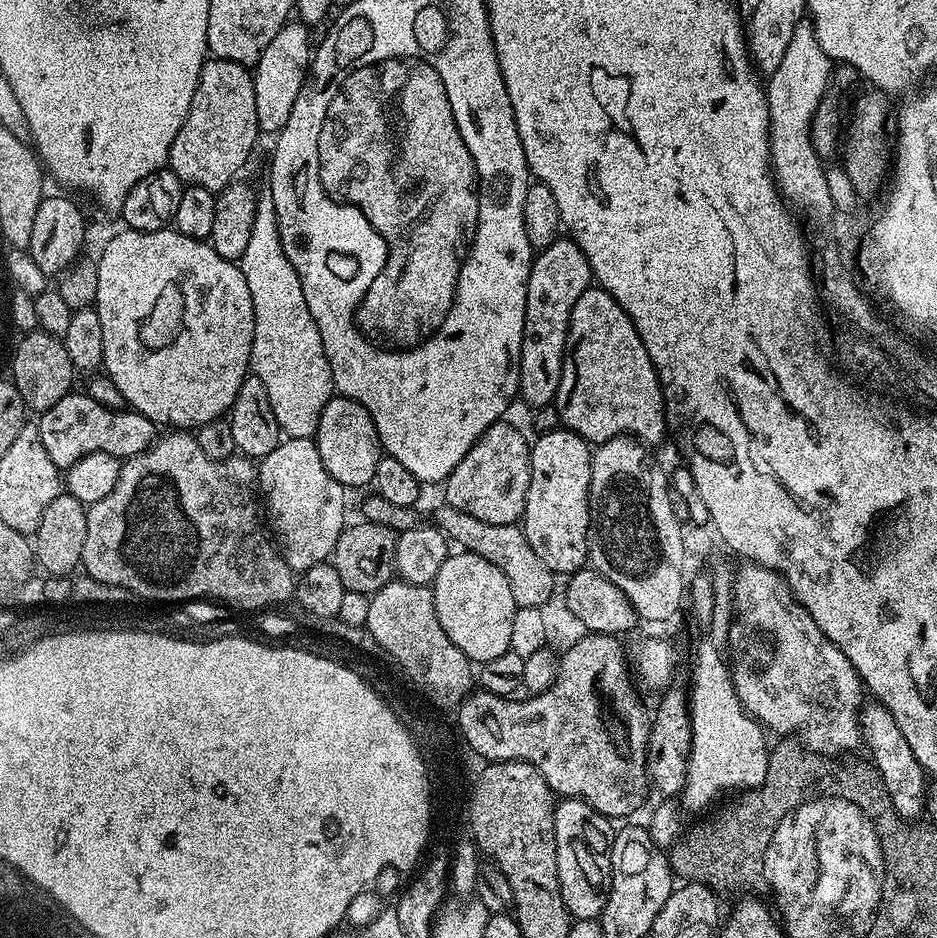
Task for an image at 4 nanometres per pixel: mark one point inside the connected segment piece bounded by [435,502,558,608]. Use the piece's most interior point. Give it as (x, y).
(532, 582)

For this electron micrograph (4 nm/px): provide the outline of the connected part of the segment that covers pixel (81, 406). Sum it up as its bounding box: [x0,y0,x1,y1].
[38,390,158,470]

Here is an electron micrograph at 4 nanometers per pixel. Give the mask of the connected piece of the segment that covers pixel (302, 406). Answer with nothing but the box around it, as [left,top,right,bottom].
[238,191,334,438]

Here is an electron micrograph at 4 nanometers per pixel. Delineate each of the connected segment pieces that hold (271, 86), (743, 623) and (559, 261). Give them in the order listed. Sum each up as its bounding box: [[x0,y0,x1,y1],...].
[[252,21,312,135],[726,562,866,758],[519,238,594,410]]

